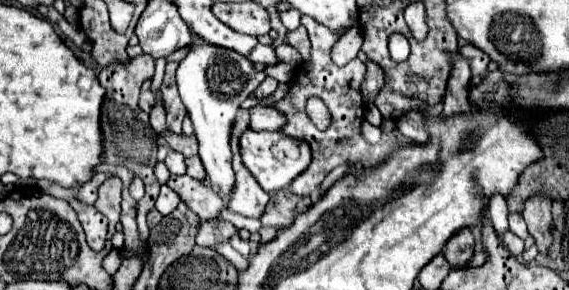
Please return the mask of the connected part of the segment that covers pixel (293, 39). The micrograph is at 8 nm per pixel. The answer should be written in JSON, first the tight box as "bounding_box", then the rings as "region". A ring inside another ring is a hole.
{"bounding_box":[285,27,311,62],"region":[[[299,27],[299,29],[291,31],[291,33],[287,33],[285,43],[287,43],[287,45],[291,45],[291,47],[295,47],[295,49],[301,53],[304,62],[308,62],[310,60],[311,44],[308,33],[303,29],[303,27]]]}

